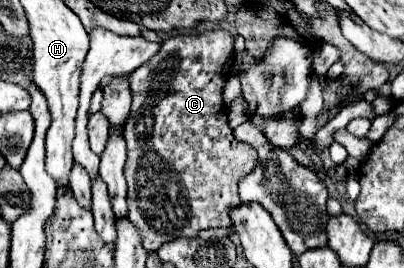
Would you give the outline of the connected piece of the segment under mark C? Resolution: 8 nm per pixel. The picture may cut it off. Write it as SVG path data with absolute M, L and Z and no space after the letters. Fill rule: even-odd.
M209 29L203 31L199 35L171 35L161 43L161 49L155 57L151 57L151 61L147 61L147 65L141 65L139 69L135 69L135 73L129 75L129 83L131 83L131 91L133 91L133 105L131 105L131 113L127 117L125 123L125 141L127 141L127 163L125 163L125 177L127 177L127 185L129 185L129 195L127 195L127 203L129 203L129 219L131 223L141 231L143 237L143 247L147 251L157 251L163 243L173 241L177 237L197 237L199 231L203 229L211 229L211 227L231 227L231 217L229 211L241 205L241 199L237 195L237 183L239 179L243 179L245 175L249 175L253 171L253 167L257 165L257 153L255 149L251 149L251 145L237 141L233 135L233 129L229 127L227 121L227 111L225 111L225 103L223 103L223 85L229 79L229 71L233 65L233 37L227 29Z

